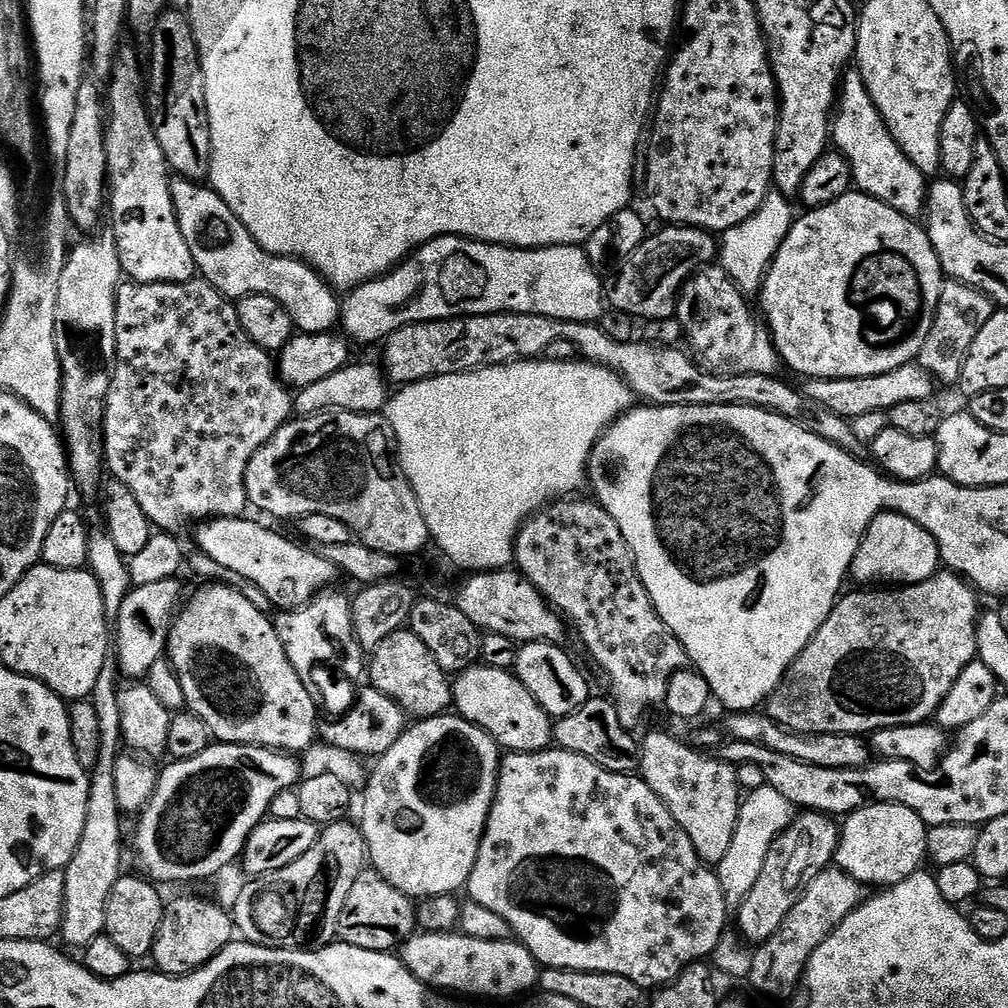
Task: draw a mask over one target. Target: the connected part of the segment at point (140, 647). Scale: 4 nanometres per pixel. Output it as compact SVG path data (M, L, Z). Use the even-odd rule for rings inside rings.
M179 579L150 582L150 586L135 586L122 602L121 612L114 621L114 655L120 663L120 671L129 681L140 682L147 677L154 662L165 659L168 646L168 632L172 629L172 621L181 607Z

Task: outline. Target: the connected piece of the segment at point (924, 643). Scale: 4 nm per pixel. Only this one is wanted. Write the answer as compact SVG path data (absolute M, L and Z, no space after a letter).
M941 570L930 578L926 578L926 582L903 586L880 586L875 590L856 591L860 592L852 592L849 596L848 593L841 595L840 599L836 601L832 613L826 618L826 622L822 622L818 634L814 634L814 638L806 646L806 650L802 650L802 654L798 654L798 658L788 667L788 673L784 675L780 685L772 691L766 701L768 716L774 718L774 722L778 722L789 732L801 732L803 736L810 734L854 734L858 736L871 734L879 728L897 728L898 726L910 726L931 721L935 717L942 698L946 698L946 694L950 694L950 686L954 686L954 682L958 682L958 674L962 674L962 670L966 670L966 666L971 660L977 659L976 621L982 615L982 607L980 608L979 602L976 601L977 589L963 576L951 570Z

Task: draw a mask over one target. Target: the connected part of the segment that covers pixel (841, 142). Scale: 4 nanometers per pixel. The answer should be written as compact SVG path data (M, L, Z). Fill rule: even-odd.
M860 71L845 72L834 112L830 140L835 151L848 159L855 187L909 219L923 217L928 203L929 181L922 170L906 158L894 134L890 134L878 106L874 106L874 98L870 98L870 90L866 90Z

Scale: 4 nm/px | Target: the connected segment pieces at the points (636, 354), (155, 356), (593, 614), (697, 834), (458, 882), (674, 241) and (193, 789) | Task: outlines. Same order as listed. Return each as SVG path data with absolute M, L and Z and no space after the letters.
M499 312L498 314L459 316L449 320L408 324L383 341L384 364L382 363L382 371L393 385L416 384L419 380L429 380L459 372L475 372L477 368L489 368L495 364L513 364L516 360L535 360L543 357L551 343L558 340L574 342L577 353L583 359L592 364L606 366L611 372L617 372L628 383L628 387L632 389L633 393L639 399L641 396L644 399L641 401L647 402L649 405L714 406L717 404L718 406L734 406L741 404L742 406L754 406L778 414L782 418L802 426L802 430L810 430L810 434L818 434L818 438L826 438L826 442L846 450L854 458L863 461L869 459L869 445L864 444L862 438L858 438L858 434L854 434L851 420L846 419L845 416L834 414L834 410L826 410L826 406L822 406L819 402L814 402L809 396L805 396L799 387L791 388L779 375L763 376L756 373L742 373L737 376L728 376L717 374L700 364L699 368L686 353L679 352L676 346L665 346L660 342L655 342L656 344L618 342L614 338L610 338L610 334L604 331L599 323L579 324L578 322L566 322L554 318L542 318L538 314Z
M193 278L181 284L170 282L154 282L153 284L121 283L116 292L116 368L112 371L112 381L108 397L104 403L104 462L112 480L122 482L134 498L138 498L138 506L146 510L146 518L161 532L179 533L183 524L191 520L203 522L209 518L221 516L245 515L244 508L249 507L246 494L246 466L250 466L250 458L258 454L278 434L283 424L294 416L294 396L278 375L278 364L273 353L262 350L250 334L238 322L238 310L235 303L223 296L209 280Z
M561 498L552 501L551 504L540 509L534 516L530 516L524 525L520 527L520 533L516 536L516 554L514 557L515 567L520 575L527 578L534 587L536 587L548 603L564 617L565 621L576 631L576 636L580 639L580 644L584 648L588 648L588 652L592 655L592 660L605 672L610 682L609 697L618 711L618 718L621 719L622 726L628 731L635 731L639 726L648 710L656 704L661 705L665 698L666 690L669 686L669 680L676 672L681 672L683 668L689 667L690 661L686 650L682 646L682 642L678 642L678 638L667 626L662 622L662 618L658 614L658 610L654 606L654 602L650 598L650 594L646 590L646 586L642 586L642 578L636 569L636 559L632 556L632 551L628 549L626 538L622 538L622 530L618 530L618 522L614 522L614 518L610 518L610 514L595 499L576 500L580 498Z
M652 732L640 740L638 772L650 790L662 798L666 810L674 814L674 822L686 830L698 858L719 866L730 850L730 842L734 842L742 803L735 767L707 751L693 748L691 743L675 740L668 732Z
M459 714L430 716L405 728L398 742L375 761L376 769L364 792L364 817L358 820L358 827L364 834L371 867L383 874L392 886L402 890L402 894L413 898L459 893L459 888L461 891L468 883L474 862L478 862L478 850L496 793L496 779L500 776L501 759L502 749L496 739Z
M664 226L661 232L653 231L634 250L634 254L625 264L620 265L615 273L616 285L610 288L610 304L615 311L631 316L637 321L656 320L655 322L668 322L677 315L677 299L681 288L700 269L707 268L717 259L718 240L711 232L703 228L690 228L687 226Z
M209 744L202 754L185 760L172 760L160 772L160 781L147 804L139 813L136 837L131 837L130 848L136 851L136 868L139 875L157 885L184 884L187 880L208 880L223 868L239 861L250 834L268 816L270 802L282 790L296 788L302 779L300 764L295 755L260 748L256 744Z

